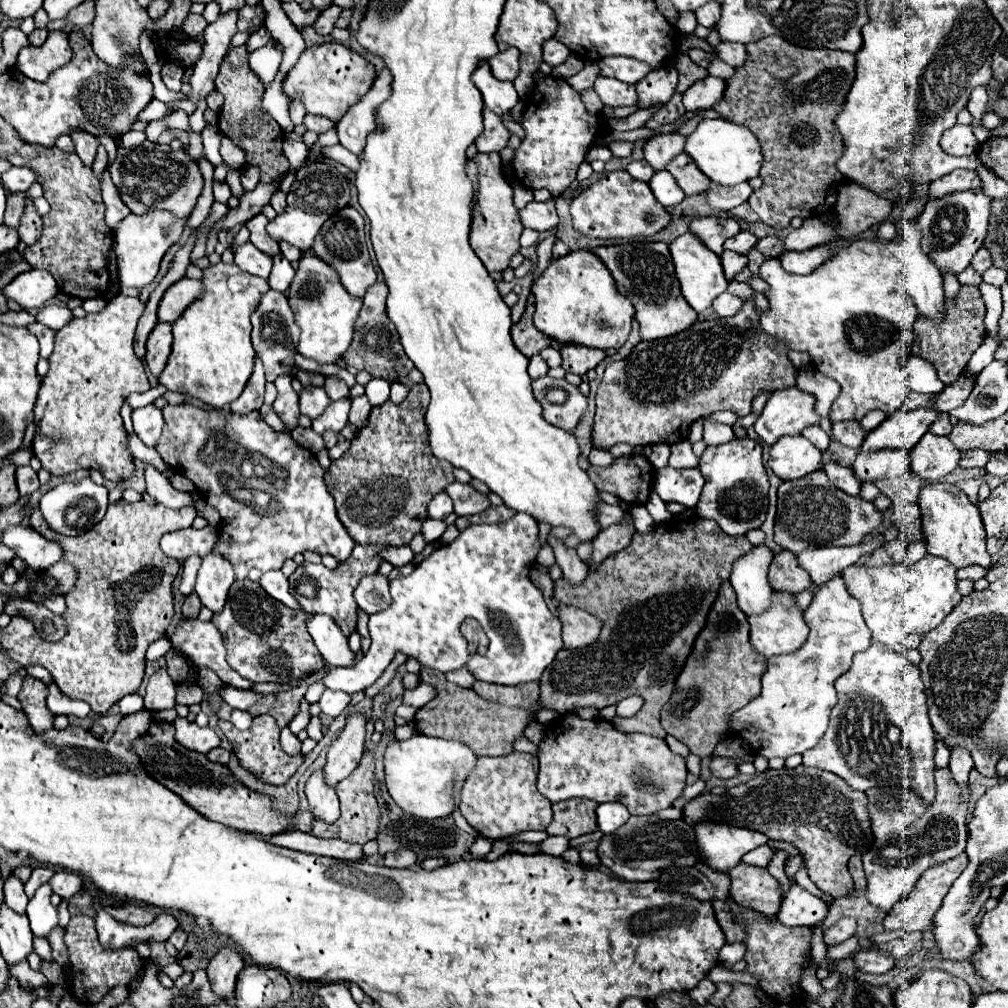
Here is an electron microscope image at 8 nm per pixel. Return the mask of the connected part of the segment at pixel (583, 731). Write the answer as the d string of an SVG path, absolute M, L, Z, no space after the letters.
M569 713L569 715L555 719L545 729L545 737L539 743L537 757L539 757L539 765L541 765L537 789L551 803L573 799L573 797L593 799L597 803L619 801L629 809L631 815L651 815L651 813L671 807L673 801L677 797L681 797L683 789L685 789L685 777L687 777L685 759L675 755L667 747L665 739L651 737L645 733L621 733L605 719L585 721L577 713Z

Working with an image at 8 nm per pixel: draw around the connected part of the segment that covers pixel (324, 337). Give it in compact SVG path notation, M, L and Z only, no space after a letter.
M303 253L299 259L297 275L289 287L289 305L301 327L301 339L297 351L317 363L335 363L353 339L353 325L363 301L353 297L337 277L337 271L321 261L315 253Z

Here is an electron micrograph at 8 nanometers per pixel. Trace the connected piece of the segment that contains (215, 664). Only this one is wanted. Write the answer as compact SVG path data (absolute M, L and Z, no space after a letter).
M199 619L181 621L171 643L173 647L179 647L195 667L211 667L223 683L237 689L249 689L253 685L225 661L223 637L213 623L203 623Z

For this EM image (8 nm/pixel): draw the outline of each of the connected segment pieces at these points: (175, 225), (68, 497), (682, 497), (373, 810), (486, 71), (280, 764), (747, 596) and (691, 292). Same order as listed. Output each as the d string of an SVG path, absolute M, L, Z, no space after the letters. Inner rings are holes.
M151 209L145 215L131 213L125 219L121 219L117 223L117 227L113 229L113 251L117 253L121 285L137 287L137 289L149 285L159 271L159 263L161 263L163 255L167 253L167 249L173 243L177 243L185 225L187 225L187 219L177 221L177 217L173 217L173 213L155 211L155 209Z
M87 477L87 479L75 481L75 483L61 483L41 497L39 509L41 509L49 529L53 529L61 535L81 535L83 529L75 529L65 523L65 511L71 505L77 505L77 501L83 497L91 497L95 501L97 509L93 513L93 521L99 523L107 511L107 505L109 505L107 503L107 489L103 485L95 485Z
M665 467L657 471L655 493L665 501L675 501L685 505L687 509L695 509L701 489L703 489L703 475L697 467L693 469L671 469Z
M365 753L361 763L357 765L357 769L345 777L343 781L339 781L337 785L337 795L341 801L341 817L331 823L325 825L323 821L313 821L313 835L321 837L321 839L343 839L347 843L357 843L357 845L365 845L367 841L377 837L377 825L379 825L379 807L377 807L377 799L375 799L375 773L373 773L373 755Z
M481 61L477 65L477 73L471 75L471 81L481 91L485 107L489 107L497 115L501 115L505 111L511 111L519 101L513 83L511 81L497 81L491 75L491 69L489 69L487 61Z
M259 715L259 717L255 717L251 729L247 729L247 731L239 731L239 729L233 727L231 721L221 721L219 719L219 729L231 741L233 753L239 759L241 767L247 769L257 779L261 779L263 783L285 785L293 777L293 773L301 767L301 763L303 763L303 755L287 755L281 749L281 745L279 745L279 731L281 729L277 727L277 723L275 723L275 719L271 715Z
M757 545L733 563L729 581L737 593L739 607L747 615L763 613L771 603L771 585L767 581L771 561L773 551L765 545Z
M683 233L681 237L677 237L671 245L669 245L671 257L673 257L673 265L675 265L675 275L681 283L681 293L687 299L687 303L697 311L697 313L705 313L713 299L719 297L725 289L727 289L727 279L723 275L723 267L721 267L721 259L707 249L707 245L695 235L695 233ZM719 279L723 279L723 285L719 283Z

